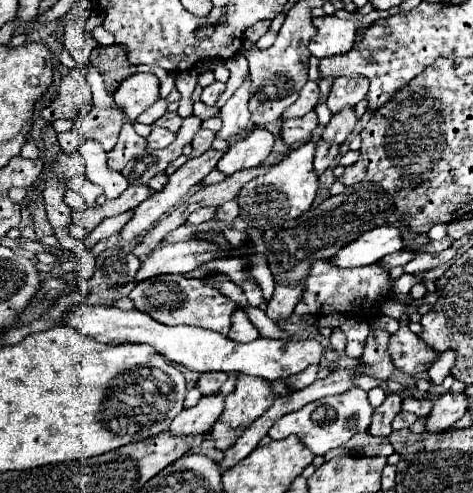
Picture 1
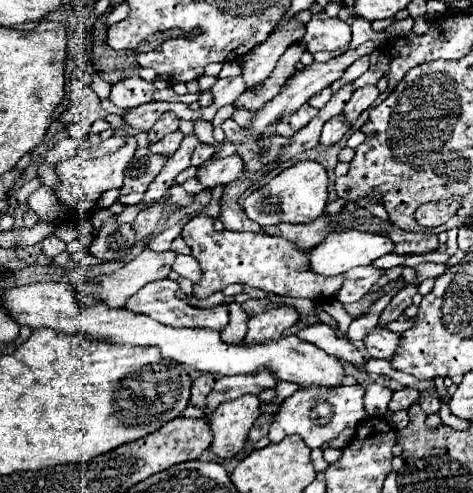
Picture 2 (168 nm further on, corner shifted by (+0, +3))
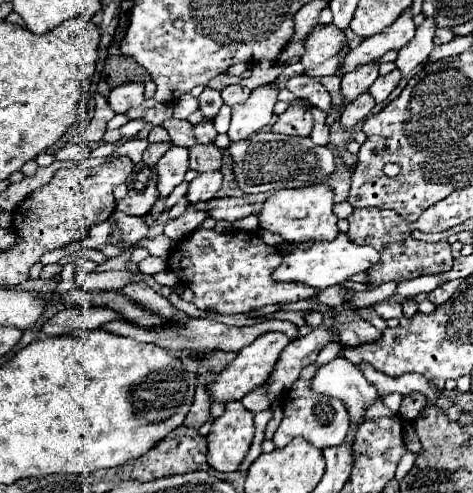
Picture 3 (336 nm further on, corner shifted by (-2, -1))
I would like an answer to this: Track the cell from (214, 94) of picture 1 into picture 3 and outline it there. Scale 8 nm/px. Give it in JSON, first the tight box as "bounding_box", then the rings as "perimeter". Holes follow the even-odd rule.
{"bounding_box":[223,84,251,106],"perimeter":[[[235,84],[235,86],[227,86],[223,88],[223,100],[227,106],[235,106],[235,104],[241,104],[247,100],[247,96],[251,94],[251,90],[247,86],[241,86],[241,84]]]}

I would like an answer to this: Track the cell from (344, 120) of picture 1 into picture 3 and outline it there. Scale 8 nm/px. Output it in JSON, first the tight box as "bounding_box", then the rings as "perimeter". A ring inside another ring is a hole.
{"bounding_box":[369,70,401,104],"perimeter":[[[393,70],[391,74],[387,74],[387,76],[379,76],[371,86],[369,86],[369,94],[371,94],[371,98],[375,100],[375,104],[381,104],[393,90],[395,90],[395,86],[399,84],[399,80],[401,80],[401,74],[399,74],[399,70]]]}

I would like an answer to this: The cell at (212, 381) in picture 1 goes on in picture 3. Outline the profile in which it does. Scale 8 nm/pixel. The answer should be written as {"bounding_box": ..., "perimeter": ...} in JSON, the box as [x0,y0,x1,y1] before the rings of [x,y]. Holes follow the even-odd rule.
{"bounding_box":[185,386,211,428],"perimeter":[[[199,386],[197,392],[195,392],[195,400],[193,400],[193,406],[185,418],[185,426],[191,426],[191,428],[199,428],[203,426],[205,422],[211,420],[211,414],[209,414],[209,408],[211,408],[211,396],[207,394],[207,386]]]}

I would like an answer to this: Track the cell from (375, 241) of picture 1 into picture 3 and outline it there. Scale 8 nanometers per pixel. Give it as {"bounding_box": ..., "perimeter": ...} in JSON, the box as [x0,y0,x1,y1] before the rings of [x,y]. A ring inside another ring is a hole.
{"bounding_box":[273,234,381,288],"perimeter":[[[339,234],[335,240],[329,242],[315,242],[309,250],[297,250],[295,246],[287,246],[281,250],[283,264],[273,272],[273,278],[279,282],[303,282],[313,288],[329,288],[351,276],[369,270],[373,264],[379,262],[381,254],[371,246],[361,246],[349,240],[347,234]]]}

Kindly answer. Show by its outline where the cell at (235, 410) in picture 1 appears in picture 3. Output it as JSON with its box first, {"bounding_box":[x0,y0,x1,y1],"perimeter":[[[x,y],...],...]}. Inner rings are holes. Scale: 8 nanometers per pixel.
{"bounding_box":[207,400,253,472],"perimeter":[[[233,400],[225,406],[225,412],[213,420],[207,438],[207,462],[219,472],[233,472],[243,462],[253,440],[253,412],[241,402]]]}

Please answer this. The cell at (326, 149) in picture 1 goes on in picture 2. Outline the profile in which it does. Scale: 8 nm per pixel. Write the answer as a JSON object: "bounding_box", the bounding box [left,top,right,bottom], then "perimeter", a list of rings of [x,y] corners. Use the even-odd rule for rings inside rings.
{"bounding_box":[321,114,351,146],"perimeter":[[[337,114],[335,118],[331,118],[331,120],[323,126],[321,144],[323,144],[323,146],[333,146],[333,144],[337,144],[349,130],[351,130],[351,124],[345,120],[343,114]]]}

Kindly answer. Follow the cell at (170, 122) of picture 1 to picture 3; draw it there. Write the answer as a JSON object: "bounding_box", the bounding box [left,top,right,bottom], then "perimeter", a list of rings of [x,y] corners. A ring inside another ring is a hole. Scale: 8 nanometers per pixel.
{"bounding_box":[143,142,171,166],"perimeter":[[[157,142],[157,144],[149,144],[147,146],[147,150],[143,152],[143,162],[147,164],[147,166],[155,166],[157,164],[157,160],[167,152],[171,148],[171,144],[167,144],[167,142]]]}

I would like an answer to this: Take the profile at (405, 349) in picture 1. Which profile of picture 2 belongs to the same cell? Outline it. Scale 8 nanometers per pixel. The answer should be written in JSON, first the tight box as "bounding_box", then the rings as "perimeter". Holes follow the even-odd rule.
{"bounding_box":[363,326,401,360],"perimeter":[[[377,326],[377,328],[373,328],[373,332],[369,332],[369,336],[365,336],[363,342],[365,342],[369,356],[381,358],[381,360],[391,360],[397,350],[399,338],[401,338],[399,334]]]}

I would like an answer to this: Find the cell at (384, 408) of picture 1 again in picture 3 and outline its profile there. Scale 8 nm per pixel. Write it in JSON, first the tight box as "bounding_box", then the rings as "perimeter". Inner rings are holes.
{"bounding_box":[399,392,429,420],"perimeter":[[[413,392],[413,394],[409,394],[409,396],[403,398],[401,408],[399,408],[399,414],[401,414],[403,418],[407,418],[407,420],[413,420],[413,418],[421,412],[421,408],[427,406],[427,402],[429,402],[427,396],[423,396],[423,394],[419,394],[419,392]]]}

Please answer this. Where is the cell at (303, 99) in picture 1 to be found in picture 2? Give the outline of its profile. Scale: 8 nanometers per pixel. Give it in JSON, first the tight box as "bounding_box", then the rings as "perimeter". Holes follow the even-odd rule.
{"bounding_box":[309,88,333,108],"perimeter":[[[323,88],[321,92],[317,92],[315,96],[311,96],[311,100],[309,100],[309,104],[313,106],[313,108],[323,108],[329,100],[331,100],[331,96],[333,96],[333,92],[331,92],[331,88]]]}

